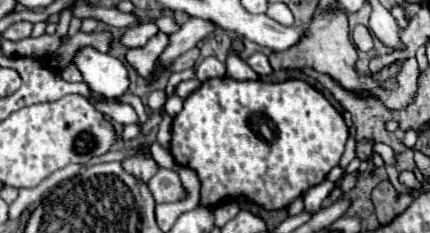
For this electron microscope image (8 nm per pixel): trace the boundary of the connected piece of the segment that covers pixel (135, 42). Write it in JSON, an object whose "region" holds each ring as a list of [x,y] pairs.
{"region":[[[143,22],[143,24],[137,24],[133,28],[127,28],[125,34],[119,38],[119,44],[125,46],[125,48],[137,48],[137,46],[143,46],[151,36],[155,36],[159,32],[157,24],[155,22]]]}

